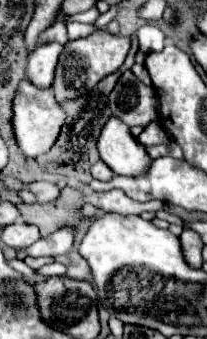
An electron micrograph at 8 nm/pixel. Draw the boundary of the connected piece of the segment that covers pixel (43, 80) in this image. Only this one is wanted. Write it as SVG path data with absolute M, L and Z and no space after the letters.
M41 44L27 58L27 78L39 86L47 88L53 82L53 72L59 54L63 52L63 44Z

